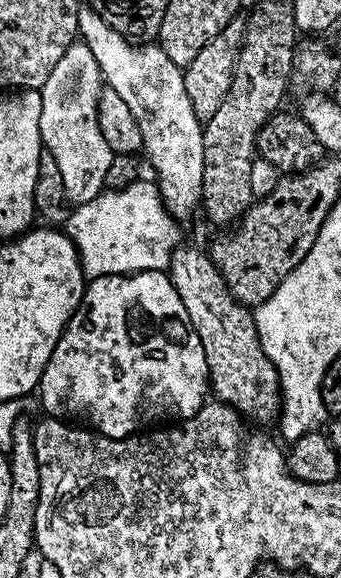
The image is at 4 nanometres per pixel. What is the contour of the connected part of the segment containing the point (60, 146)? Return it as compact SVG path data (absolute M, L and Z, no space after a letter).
M82 43L70 45L57 59L57 67L49 71L41 95L41 119L39 134L46 153L57 159L61 180L65 182L65 195L72 206L89 203L97 194L104 192L105 171L109 171L111 148L99 126L99 97L105 82L99 73L93 51Z

